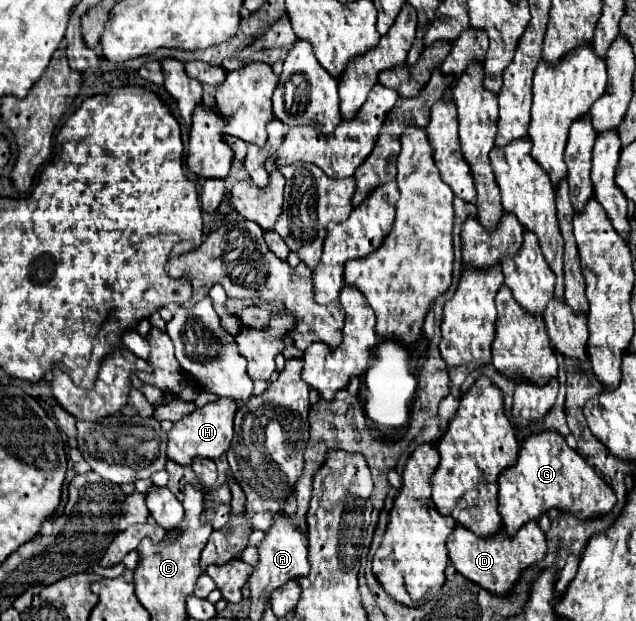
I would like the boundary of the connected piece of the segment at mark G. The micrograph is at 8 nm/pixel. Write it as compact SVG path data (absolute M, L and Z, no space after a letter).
M557 431L527 437L521 443L517 465L505 469L499 477L499 513L503 529L511 533L511 537L515 537L521 525L537 521L551 509L569 511L579 519L595 519L611 513L615 501L613 489L577 451L565 443Z

